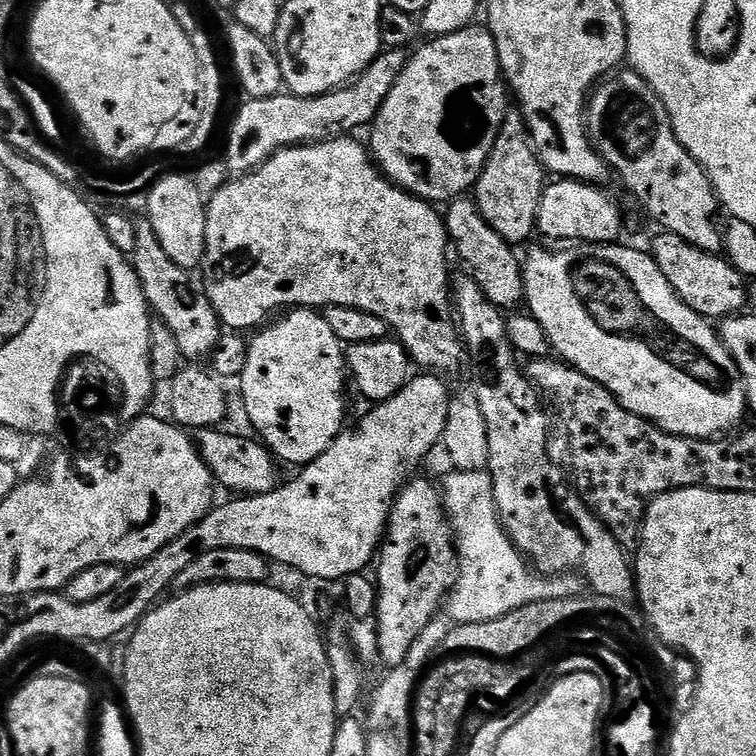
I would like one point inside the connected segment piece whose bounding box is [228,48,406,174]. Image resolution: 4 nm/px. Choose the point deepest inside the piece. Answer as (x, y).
(262, 127)

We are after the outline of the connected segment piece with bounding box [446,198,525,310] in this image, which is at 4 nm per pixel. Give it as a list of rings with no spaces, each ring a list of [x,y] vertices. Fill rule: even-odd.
[[[461,198],[451,201],[447,205],[446,227],[448,229],[449,241],[454,245],[454,252],[464,259],[463,267],[482,286],[482,294],[494,302],[494,306],[501,310],[516,310],[525,303],[524,299],[524,269],[521,257],[516,257],[517,249],[513,245],[507,244],[486,222],[482,216],[475,199]]]

